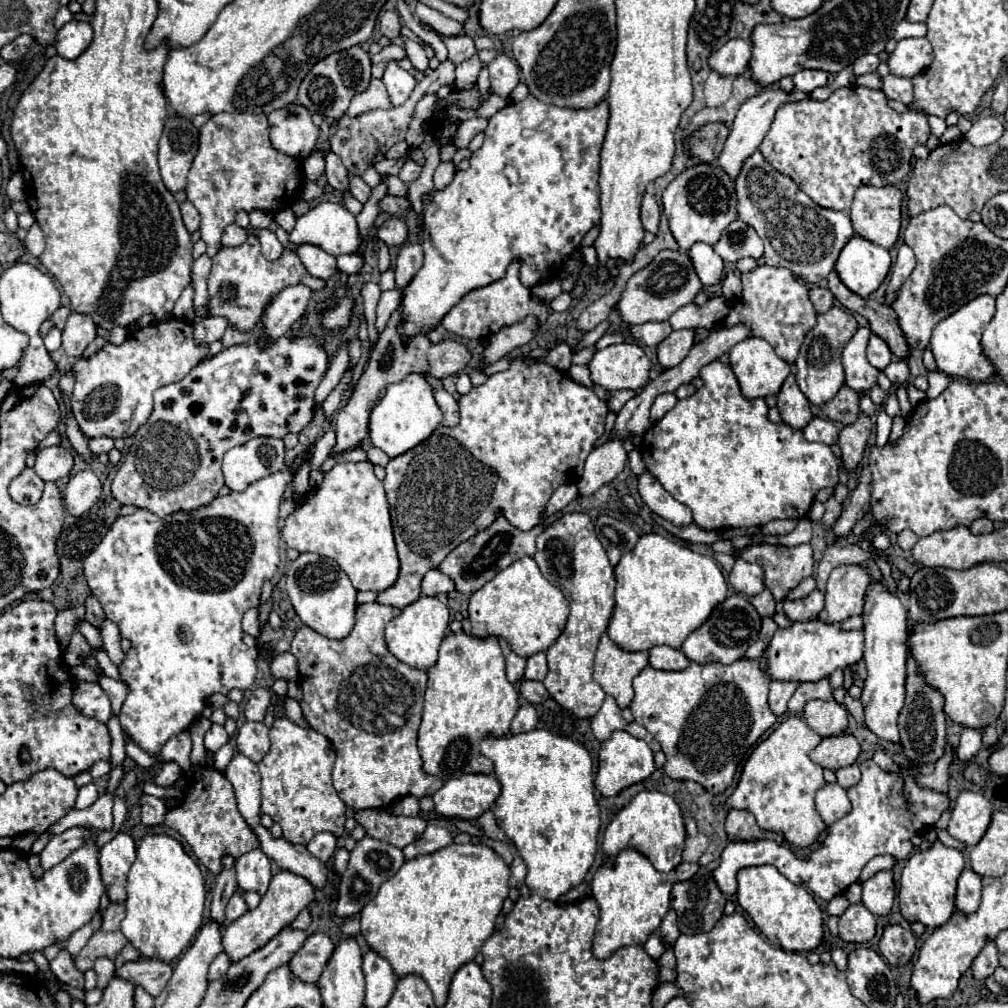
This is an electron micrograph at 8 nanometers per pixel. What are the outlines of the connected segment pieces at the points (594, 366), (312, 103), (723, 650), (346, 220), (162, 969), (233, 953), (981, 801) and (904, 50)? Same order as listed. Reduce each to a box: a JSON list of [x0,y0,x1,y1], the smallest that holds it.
[[589,343,651,391],[299,45,371,119],[681,595,761,665],[289,201,361,257],[115,959,171,997],[223,871,315,961],[947,791,993,847],[887,37,933,77]]

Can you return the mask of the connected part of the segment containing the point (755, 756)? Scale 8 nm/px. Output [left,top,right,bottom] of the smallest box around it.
[727,717,827,845]

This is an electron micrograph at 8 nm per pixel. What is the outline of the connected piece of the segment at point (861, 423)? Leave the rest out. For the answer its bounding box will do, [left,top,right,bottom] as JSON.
[839,413,873,471]

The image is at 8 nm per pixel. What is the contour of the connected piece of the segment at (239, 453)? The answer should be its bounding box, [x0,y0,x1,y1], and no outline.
[223,437,285,491]

